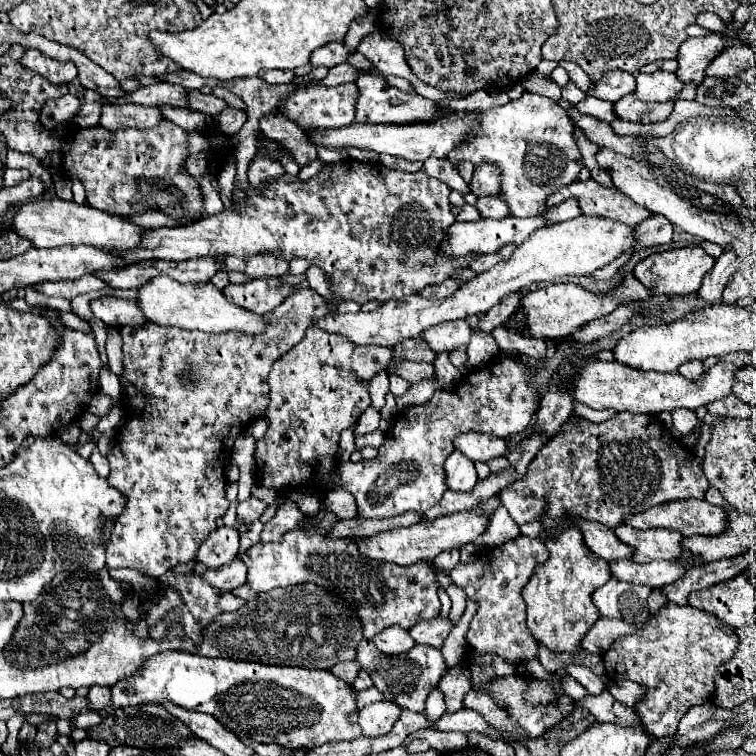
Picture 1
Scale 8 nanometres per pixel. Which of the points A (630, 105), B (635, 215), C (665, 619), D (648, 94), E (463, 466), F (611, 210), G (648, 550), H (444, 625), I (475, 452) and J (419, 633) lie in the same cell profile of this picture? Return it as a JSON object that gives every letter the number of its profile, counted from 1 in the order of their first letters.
{"A":1,"B":2,"C":3,"D":4,"E":5,"F":2,"G":6,"H":7,"I":8,"J":7}

